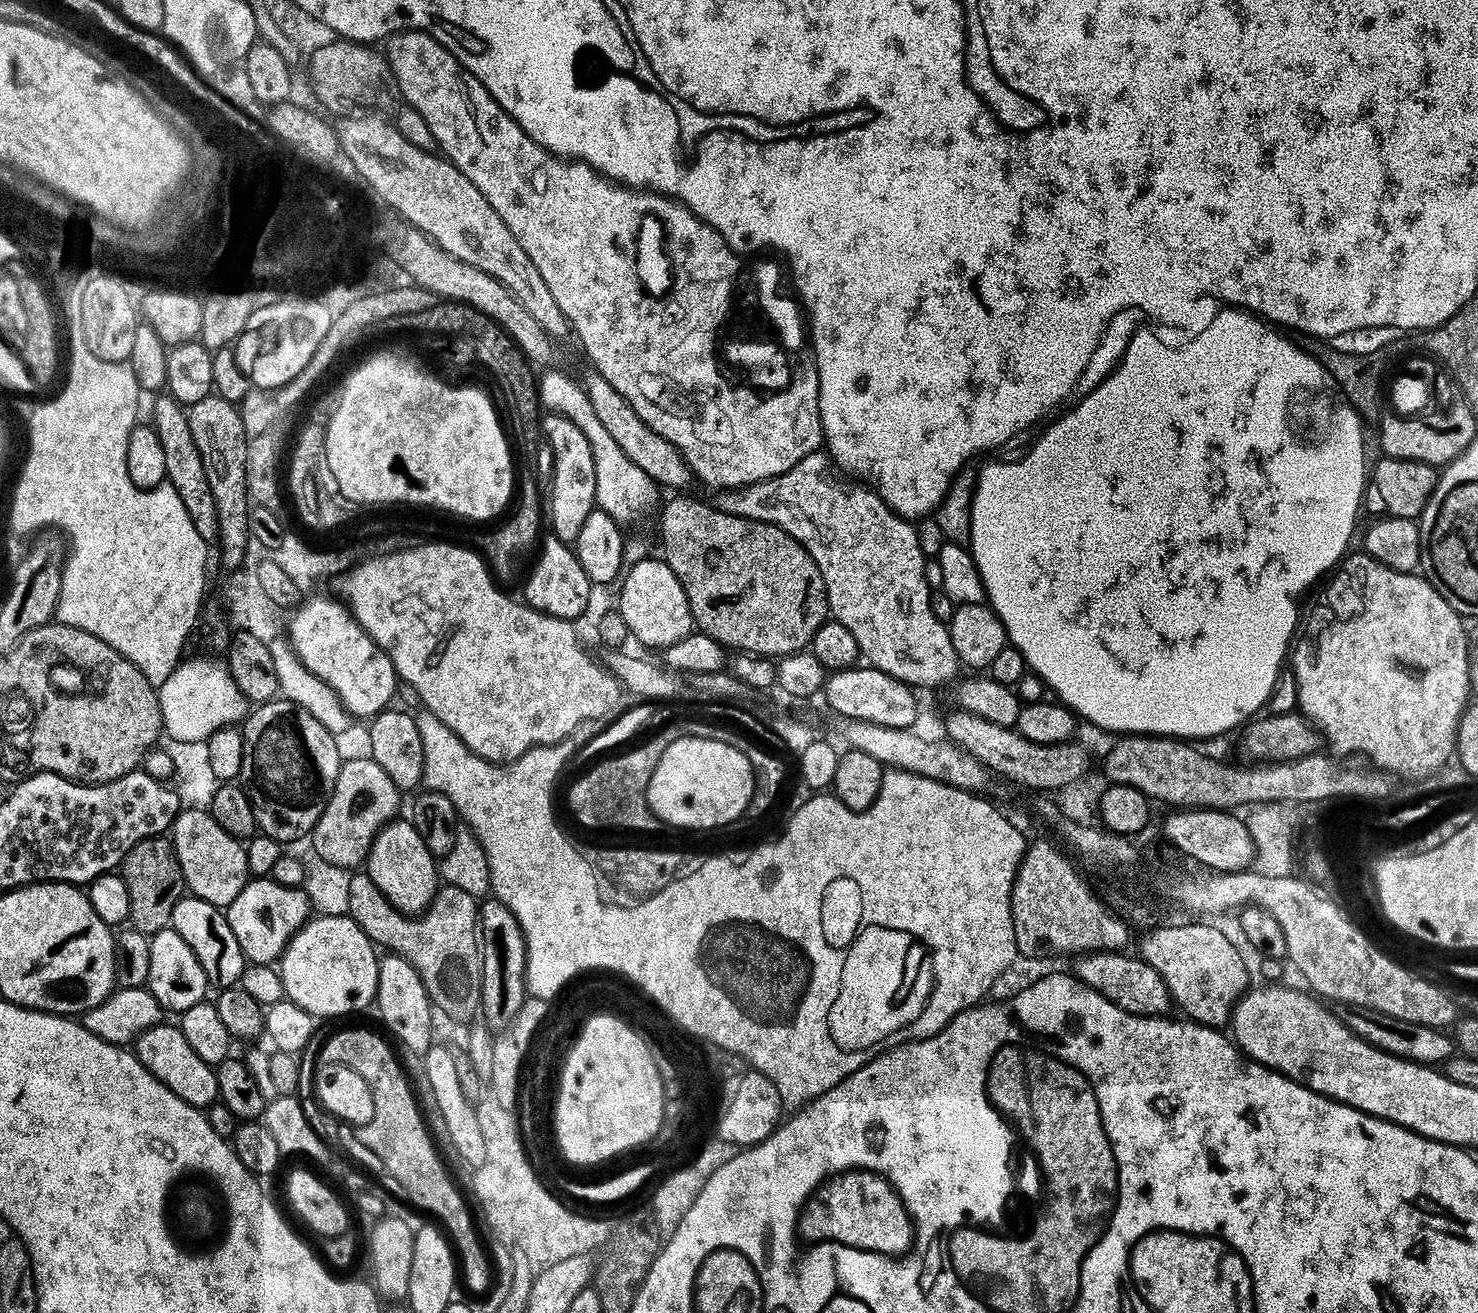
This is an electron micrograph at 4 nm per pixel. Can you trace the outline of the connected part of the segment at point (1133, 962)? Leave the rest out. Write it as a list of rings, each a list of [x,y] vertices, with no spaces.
[[[1101,950],[1095,954],[1084,954],[1075,961],[1077,981],[1091,988],[1095,988],[1107,1000],[1113,1000],[1122,1010],[1131,1016],[1155,1016],[1164,1018],[1173,1011],[1174,1001],[1162,974],[1154,970],[1144,960],[1132,956],[1119,956],[1116,952]]]

